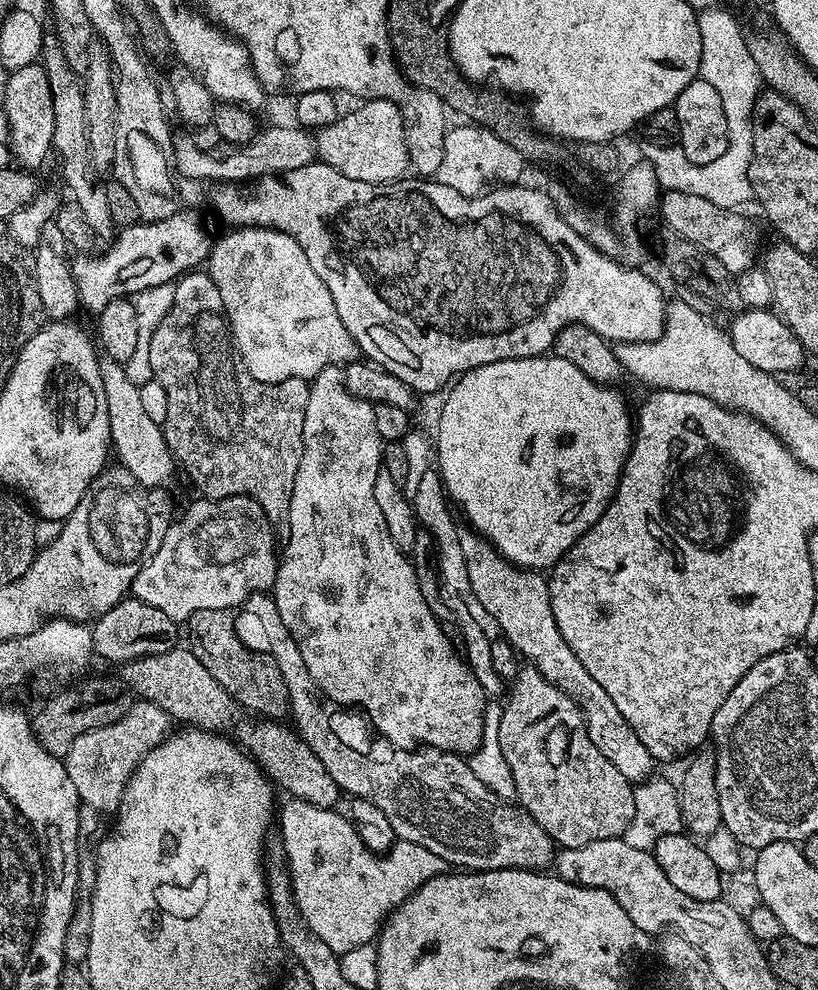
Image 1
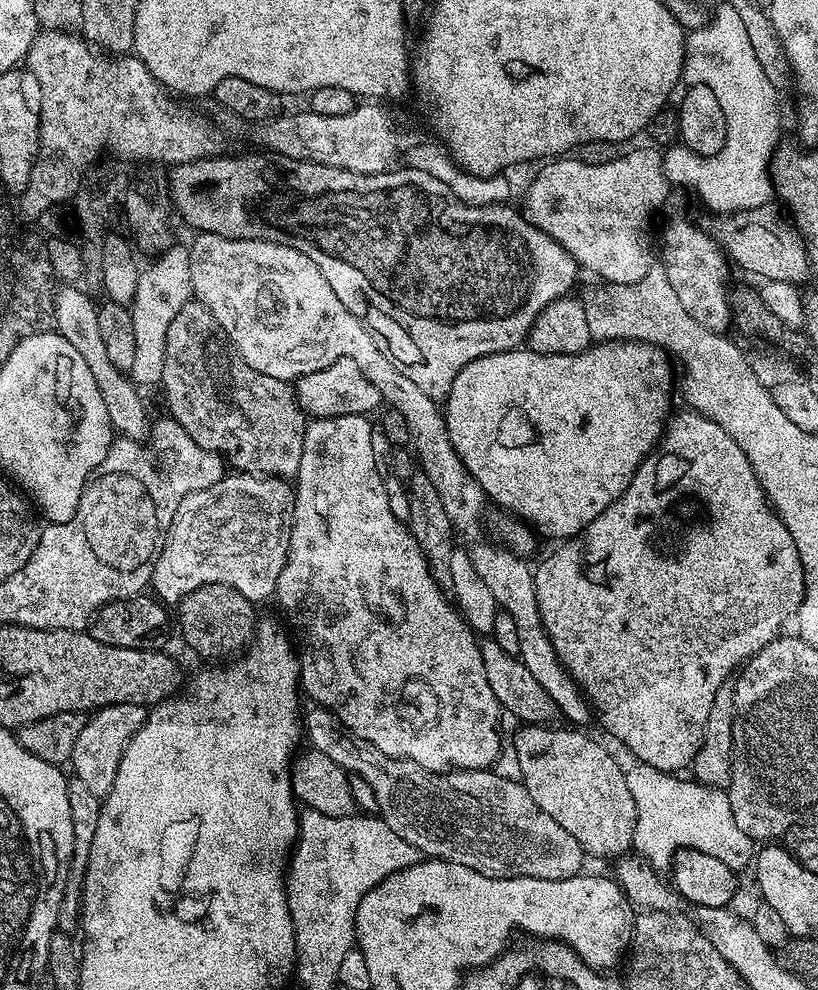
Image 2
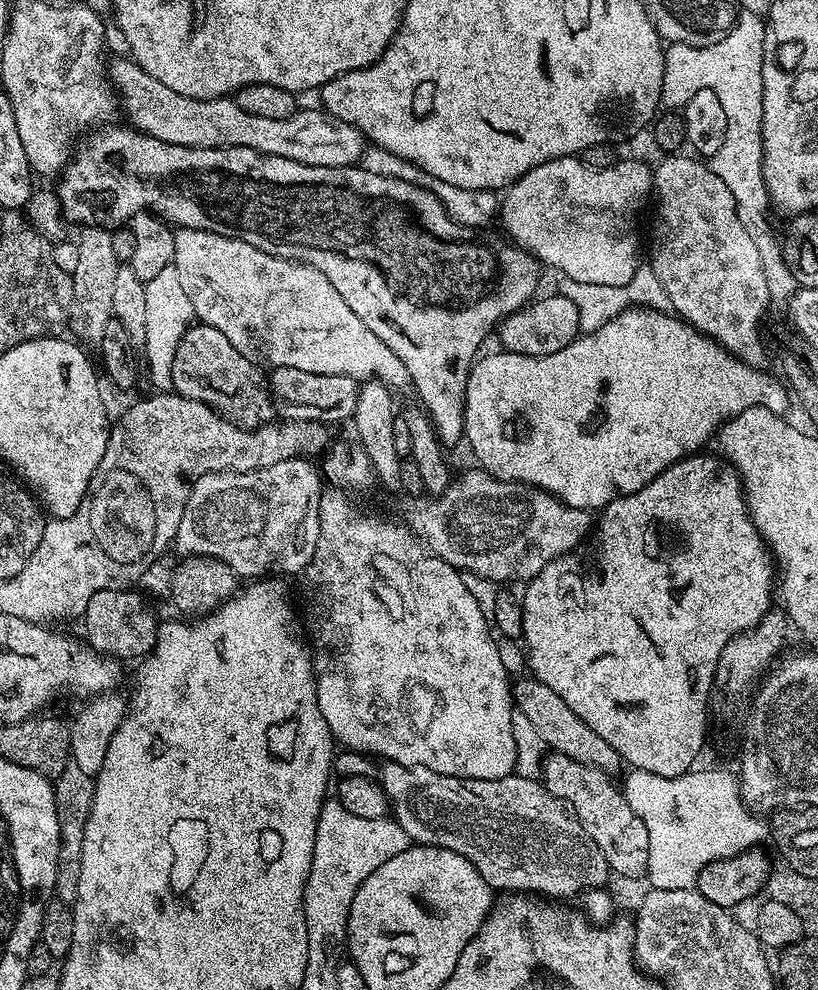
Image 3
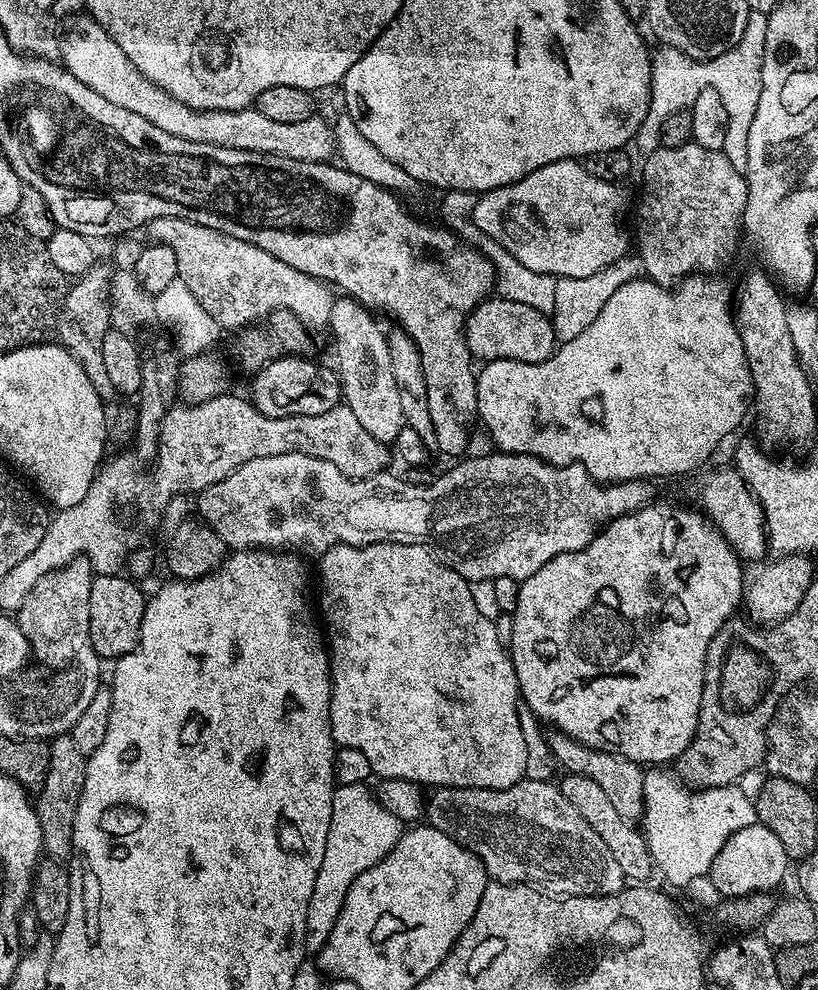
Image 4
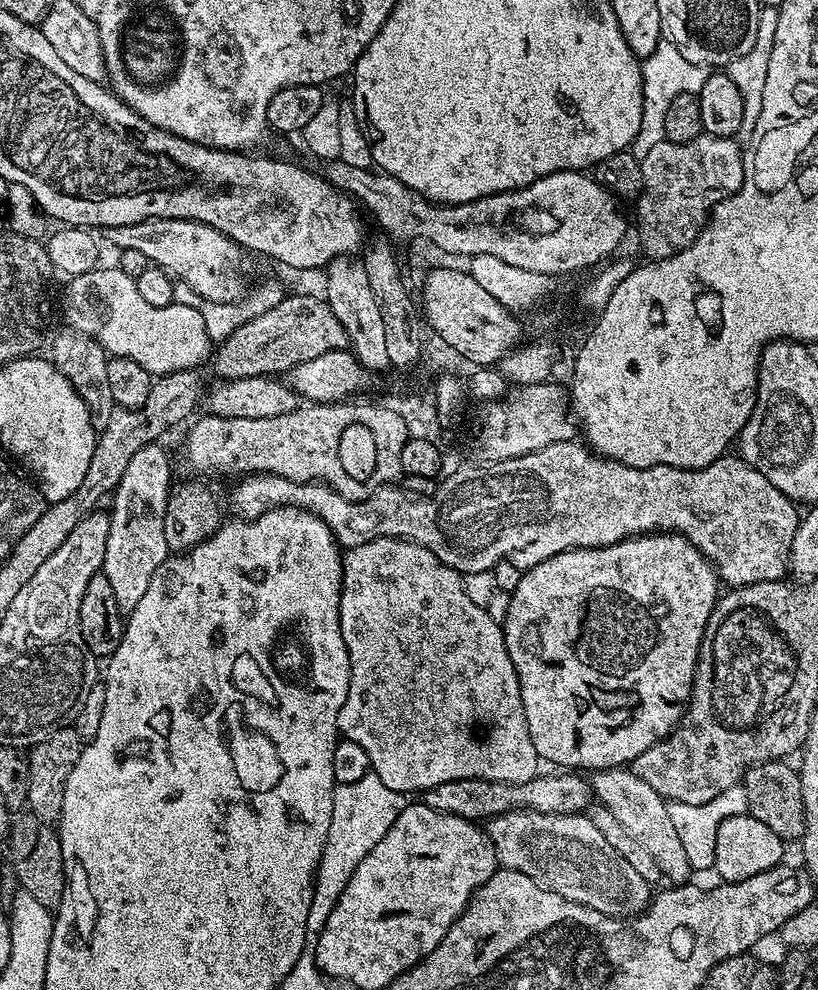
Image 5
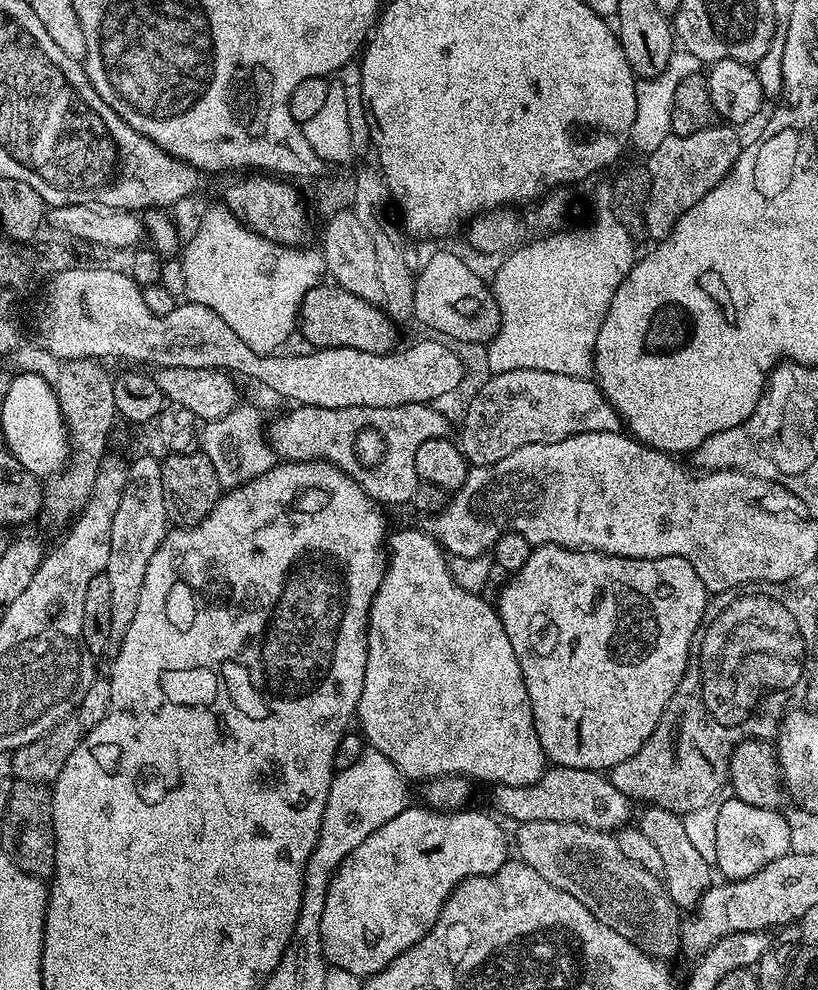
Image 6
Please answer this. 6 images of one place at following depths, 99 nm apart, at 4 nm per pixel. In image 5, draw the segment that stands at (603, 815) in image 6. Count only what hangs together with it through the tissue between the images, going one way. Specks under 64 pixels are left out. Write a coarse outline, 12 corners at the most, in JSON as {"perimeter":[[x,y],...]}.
{"perimeter":[[580,774],[530,782],[455,780],[419,803],[477,822],[528,808],[584,814],[594,800]]}

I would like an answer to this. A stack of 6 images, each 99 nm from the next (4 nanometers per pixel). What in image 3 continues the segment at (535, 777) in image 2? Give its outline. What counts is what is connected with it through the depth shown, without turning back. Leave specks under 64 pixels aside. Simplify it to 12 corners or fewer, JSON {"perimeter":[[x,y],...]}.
{"perimeter":[[552,752],[542,783],[609,869],[647,877],[650,834],[609,773]]}

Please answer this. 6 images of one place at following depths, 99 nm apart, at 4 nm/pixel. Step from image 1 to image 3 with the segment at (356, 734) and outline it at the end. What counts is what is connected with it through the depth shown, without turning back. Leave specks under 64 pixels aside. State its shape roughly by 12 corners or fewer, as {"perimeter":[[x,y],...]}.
{"perimeter":[[390,760],[409,841],[494,890],[607,885],[602,850],[539,779],[463,780]]}

